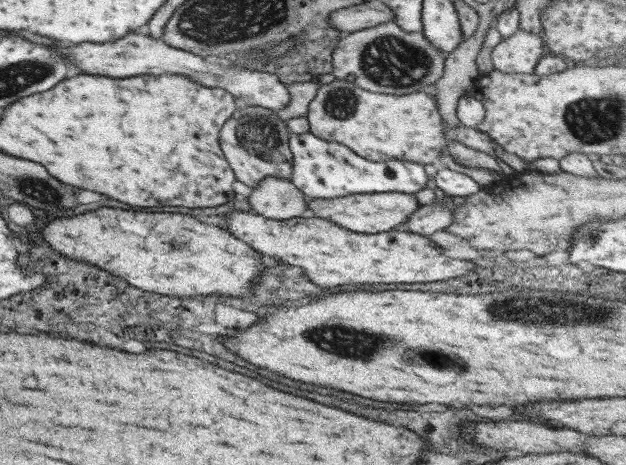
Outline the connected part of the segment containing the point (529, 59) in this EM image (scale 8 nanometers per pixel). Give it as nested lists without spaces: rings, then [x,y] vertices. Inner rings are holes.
[[[519,28],[510,38],[503,38],[493,48],[491,61],[496,70],[529,75],[535,72],[544,51],[546,47],[540,34],[532,34]]]

